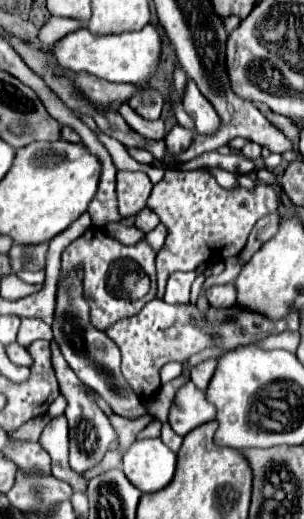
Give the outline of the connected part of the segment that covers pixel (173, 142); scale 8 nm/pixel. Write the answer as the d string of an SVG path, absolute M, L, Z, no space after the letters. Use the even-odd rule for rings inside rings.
M174 124L172 130L170 130L168 136L166 136L168 152L178 154L178 152L188 150L188 146L192 144L192 140L194 140L194 132L192 132L192 130L188 130L188 128L180 126L180 124Z

